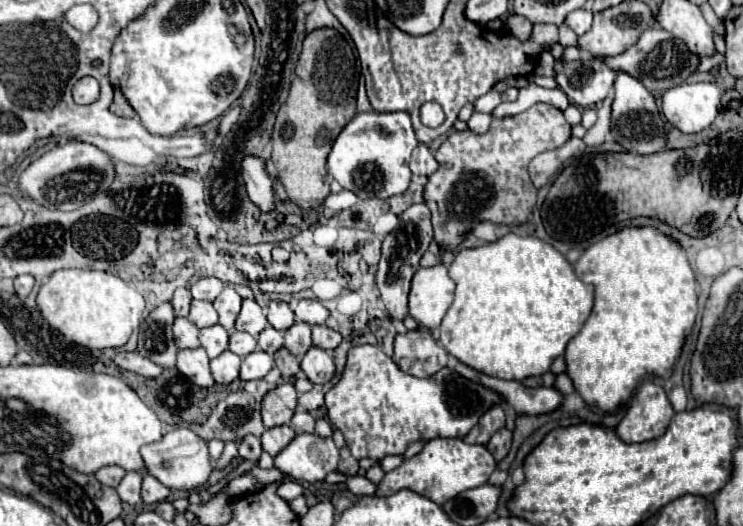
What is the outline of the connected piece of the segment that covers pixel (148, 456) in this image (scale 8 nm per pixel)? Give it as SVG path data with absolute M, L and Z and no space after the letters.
M189 428L171 430L159 442L143 446L141 456L145 460L147 472L151 476L155 476L159 482L163 482L167 488L175 488L175 490L193 490L197 486L205 484L213 470L211 458L207 454L207 442L201 440Z

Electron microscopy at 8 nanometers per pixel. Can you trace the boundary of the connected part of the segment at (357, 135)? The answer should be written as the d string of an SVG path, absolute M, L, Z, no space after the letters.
M373 110L371 114L357 114L333 142L333 150L327 158L327 172L343 188L357 194L355 204L362 199L377 198L385 202L391 198L389 196L401 196L413 182L423 184L424 190L429 176L417 176L409 170L409 158L413 156L413 148L417 144L411 118L405 112L385 114Z

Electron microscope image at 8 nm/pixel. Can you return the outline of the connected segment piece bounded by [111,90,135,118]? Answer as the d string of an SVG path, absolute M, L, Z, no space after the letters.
M115 90L115 100L113 100L113 104L111 104L111 110L113 110L115 114L119 114L119 116L127 116L127 118L135 116L135 110L129 106L129 102L123 98L123 94L117 92L117 90Z

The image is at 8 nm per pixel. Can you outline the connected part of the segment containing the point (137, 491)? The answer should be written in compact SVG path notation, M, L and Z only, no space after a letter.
M127 472L121 484L117 486L117 494L127 504L139 504L141 502L141 472Z

